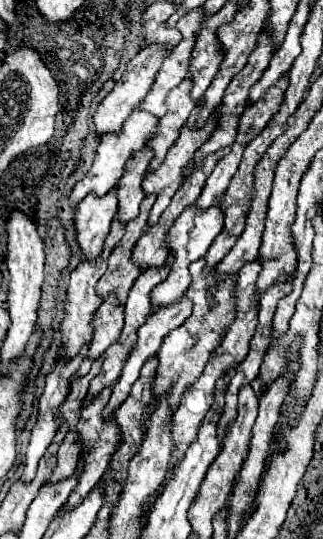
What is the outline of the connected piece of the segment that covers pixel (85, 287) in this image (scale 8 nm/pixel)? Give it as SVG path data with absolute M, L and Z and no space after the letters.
M113 218L111 222L111 232L105 240L105 248L103 252L93 260L83 260L73 272L71 272L71 282L69 282L69 288L67 288L67 308L65 308L65 320L61 322L61 334L63 334L63 346L59 350L59 356L65 356L67 360L71 356L75 356L81 346L85 346L89 340L91 340L91 330L93 330L93 316L97 312L97 308L103 304L103 298L99 298L97 294L97 282L99 278L103 276L103 272L107 270L107 258L111 254L111 250L117 246L117 242L123 238L125 234L125 226L119 222L119 218Z

